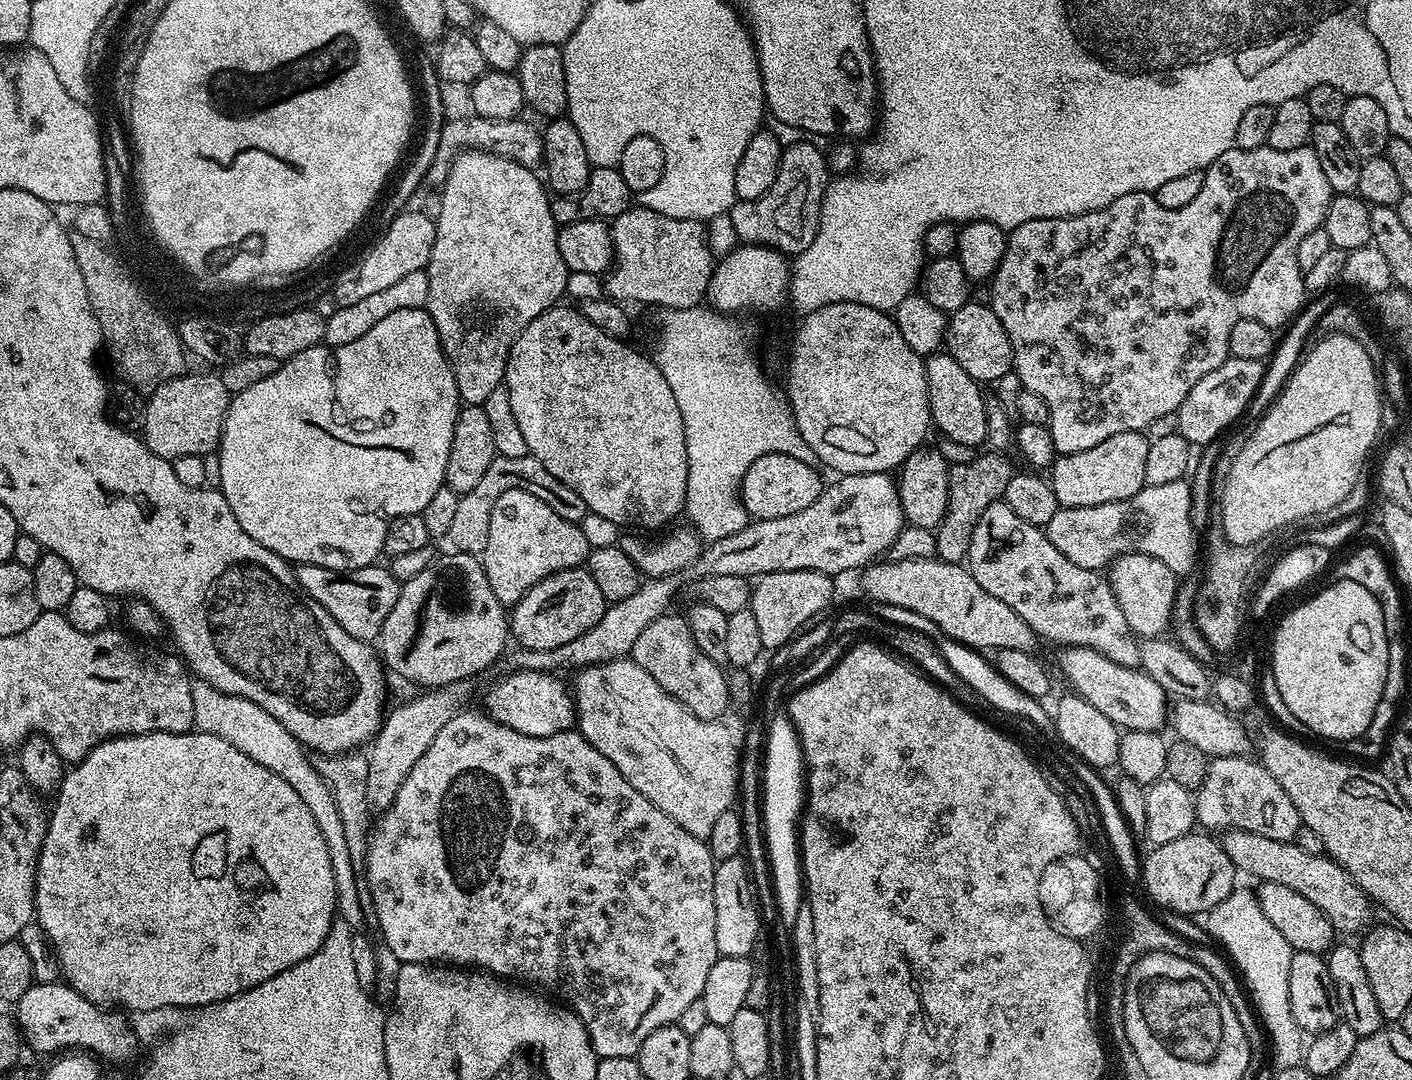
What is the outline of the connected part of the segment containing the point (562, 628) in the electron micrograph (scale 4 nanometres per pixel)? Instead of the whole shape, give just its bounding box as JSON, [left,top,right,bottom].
[510,567,605,650]

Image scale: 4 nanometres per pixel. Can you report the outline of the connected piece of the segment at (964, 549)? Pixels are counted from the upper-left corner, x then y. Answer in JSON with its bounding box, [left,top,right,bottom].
[936,450,1014,564]

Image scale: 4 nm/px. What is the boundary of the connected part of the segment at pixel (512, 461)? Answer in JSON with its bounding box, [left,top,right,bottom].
[447,455,589,557]

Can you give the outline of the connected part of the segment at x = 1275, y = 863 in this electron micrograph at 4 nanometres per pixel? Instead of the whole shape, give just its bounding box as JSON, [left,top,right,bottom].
[1222,828,1374,933]

